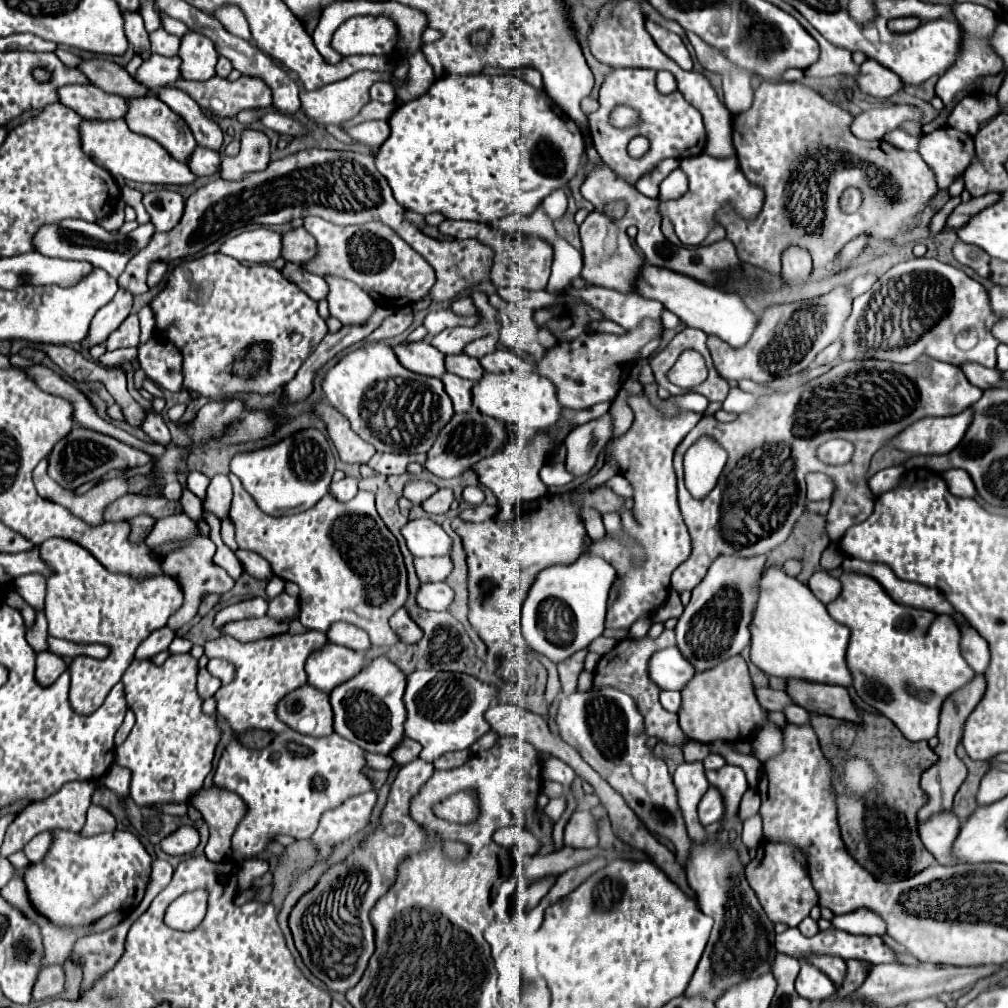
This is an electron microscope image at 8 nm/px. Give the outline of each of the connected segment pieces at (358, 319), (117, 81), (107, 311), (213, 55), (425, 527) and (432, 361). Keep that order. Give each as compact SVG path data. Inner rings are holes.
M326 279L330 283L328 305L332 317L342 325L366 325L376 311L374 299L356 283L346 279Z
M88 59L88 61L82 61L80 69L86 73L92 85L98 85L106 93L114 93L124 99L138 99L138 97L148 97L148 95L158 97L156 91L132 79L132 75L114 61Z
M118 289L118 295L114 295L114 299L106 307L102 307L98 315L94 315L88 337L80 345L84 349L90 349L94 345L104 345L110 333L116 331L120 323L128 317L130 309L132 309L132 293L128 293L126 289Z
M188 31L182 37L180 57L182 57L182 77L184 79L206 81L214 77L214 65L218 61L218 53L214 49L214 43L210 43L206 35Z
M412 519L402 527L406 545L414 557L450 555L452 545L446 531L432 519Z
M426 341L402 343L394 347L394 353L398 355L400 363L414 373L440 379L448 371L444 363L444 355Z

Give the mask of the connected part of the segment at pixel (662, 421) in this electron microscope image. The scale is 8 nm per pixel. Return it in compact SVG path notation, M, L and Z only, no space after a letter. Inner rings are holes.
M646 395L632 397L634 409L634 423L612 443L612 457L620 467L620 473L632 483L634 487L634 515L636 525L626 529L630 537L640 541L646 547L646 563L642 567L630 567L630 555L626 555L626 547L618 539L610 539L606 535L604 541L596 541L588 547L596 555L602 555L612 567L622 575L622 591L618 591L618 599L608 609L606 627L612 629L628 629L638 617L652 615L656 609L666 601L670 589L670 575L672 571L684 563L692 553L692 539L682 521L678 499L676 499L676 471L672 467L674 449L684 437L695 427L701 418L700 414L691 411L680 411L673 417L662 417L646 399Z

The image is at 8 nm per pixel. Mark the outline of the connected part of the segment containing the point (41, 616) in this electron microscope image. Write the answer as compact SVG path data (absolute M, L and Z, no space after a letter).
M37 611L34 627L32 627L30 631L26 631L26 639L28 639L28 643L34 647L34 651L48 649L48 645L46 645L46 635L48 635L47 629L48 624L44 611Z

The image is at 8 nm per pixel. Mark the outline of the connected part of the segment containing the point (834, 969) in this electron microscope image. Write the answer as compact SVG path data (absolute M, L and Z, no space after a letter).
M818 955L818 959L806 959L806 961L814 963L814 967L822 967L822 971L826 971L826 975L830 975L830 979L834 981L836 987L842 985L842 981L846 977L846 963L844 963L844 959L830 957L830 955Z

